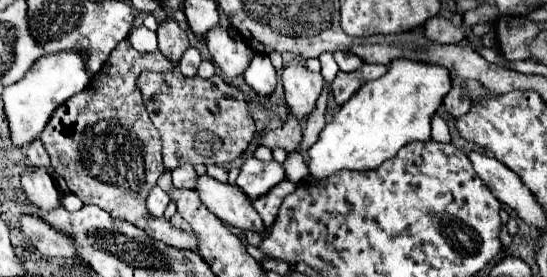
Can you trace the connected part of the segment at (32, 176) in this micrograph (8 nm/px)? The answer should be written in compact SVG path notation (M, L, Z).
M35 166L33 170L23 168L21 186L23 186L29 202L41 210L51 210L61 200L61 194L57 192L57 188L53 184L49 168L43 168L43 166Z

